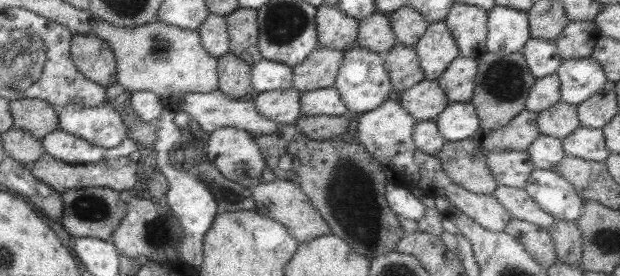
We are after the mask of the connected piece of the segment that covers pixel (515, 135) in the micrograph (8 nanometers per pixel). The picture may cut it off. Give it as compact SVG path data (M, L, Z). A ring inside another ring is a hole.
M521 110L507 125L497 130L482 130L478 146L485 153L503 150L525 152L529 144L540 136L536 117L536 112Z

